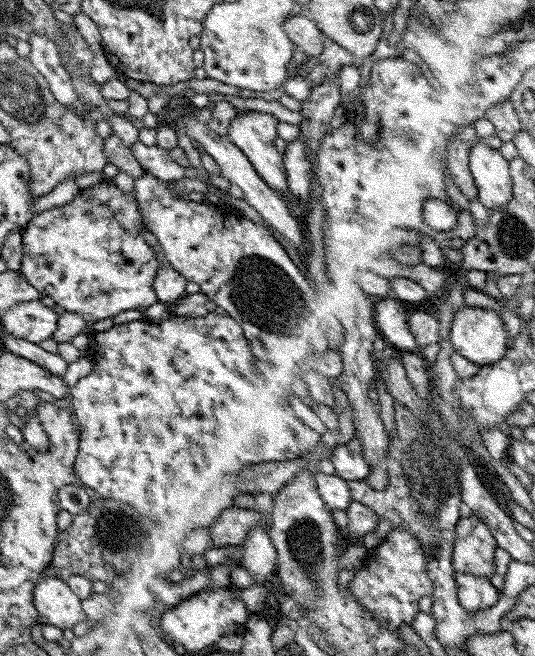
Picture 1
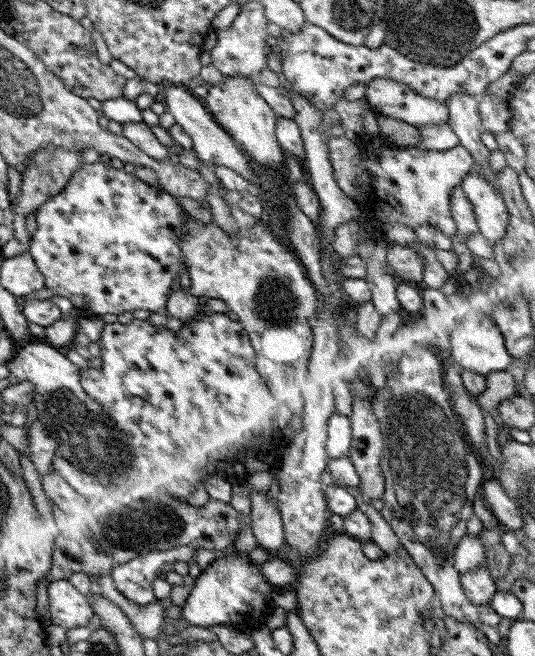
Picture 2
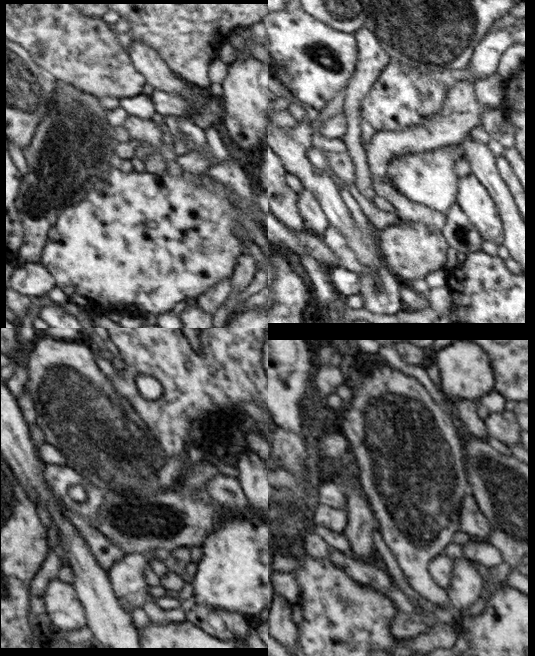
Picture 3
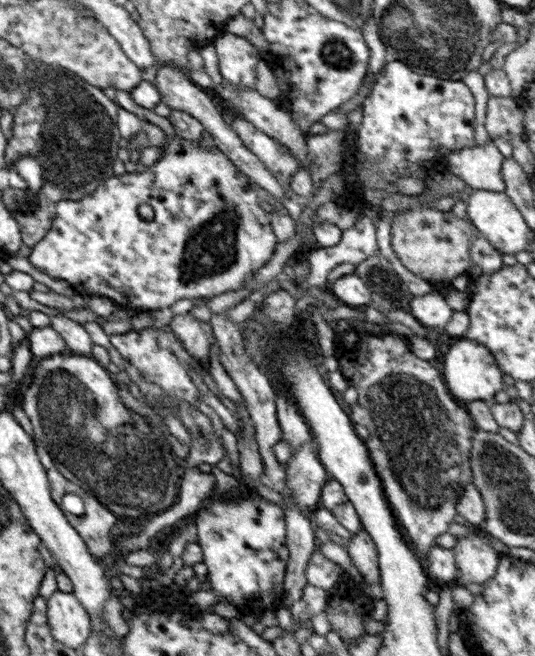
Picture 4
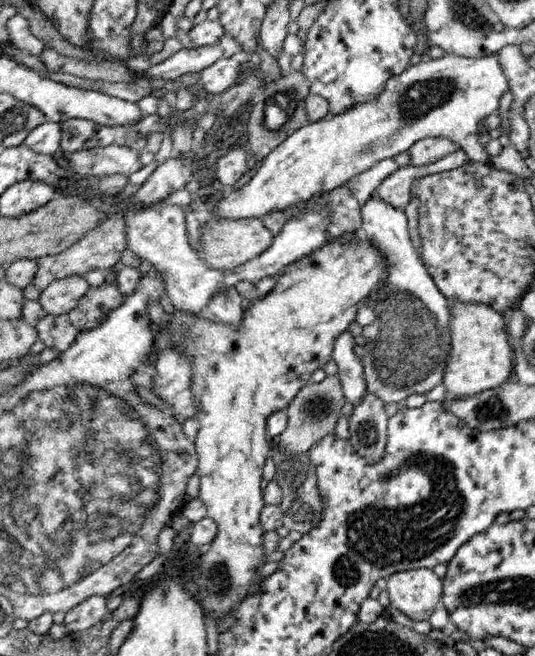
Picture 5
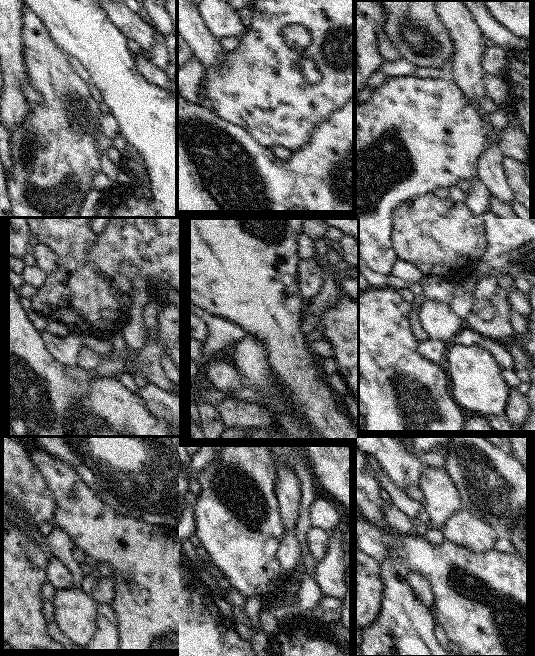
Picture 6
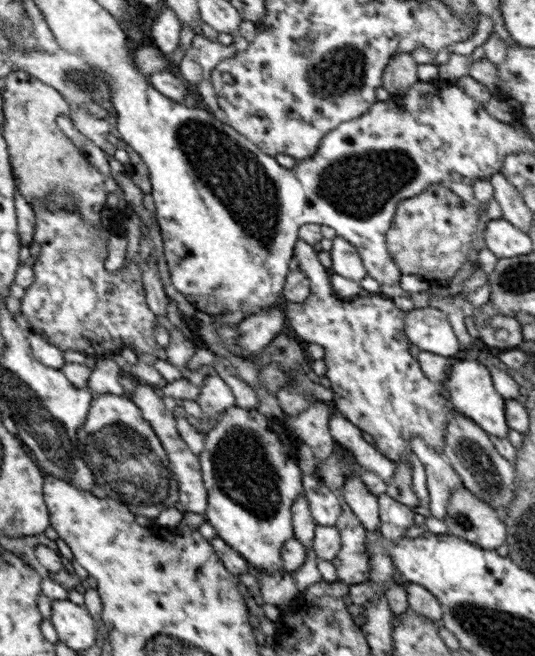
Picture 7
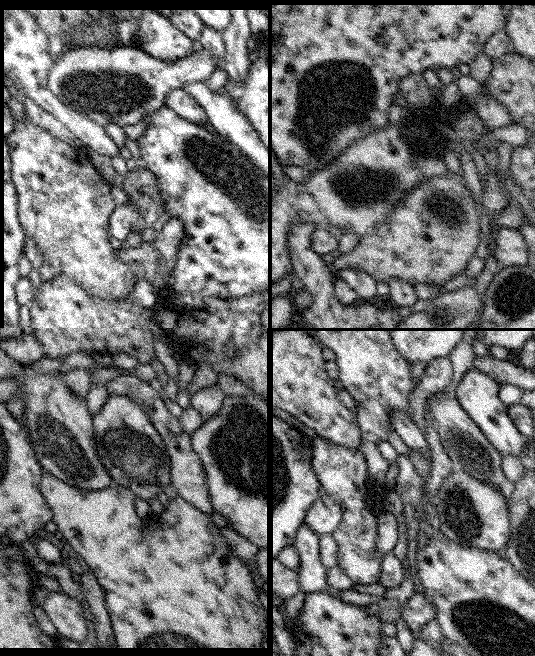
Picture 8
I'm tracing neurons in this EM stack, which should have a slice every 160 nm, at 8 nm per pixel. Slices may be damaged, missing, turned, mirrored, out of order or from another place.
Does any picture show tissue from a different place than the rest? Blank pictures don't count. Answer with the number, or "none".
5

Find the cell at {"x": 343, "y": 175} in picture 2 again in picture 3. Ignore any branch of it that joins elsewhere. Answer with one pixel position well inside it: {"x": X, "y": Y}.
{"x": 429, "y": 178}

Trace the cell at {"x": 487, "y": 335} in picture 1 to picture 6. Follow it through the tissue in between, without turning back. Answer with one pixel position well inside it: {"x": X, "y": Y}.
{"x": 477, "y": 382}

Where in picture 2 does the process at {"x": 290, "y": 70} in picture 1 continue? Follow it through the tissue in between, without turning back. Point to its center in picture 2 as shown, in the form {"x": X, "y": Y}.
{"x": 243, "y": 50}

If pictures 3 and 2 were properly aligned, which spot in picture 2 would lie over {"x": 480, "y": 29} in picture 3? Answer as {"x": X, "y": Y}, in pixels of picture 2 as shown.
{"x": 485, "y": 37}

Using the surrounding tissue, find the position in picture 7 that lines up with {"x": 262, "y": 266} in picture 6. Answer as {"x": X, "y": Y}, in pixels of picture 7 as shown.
{"x": 250, "y": 265}

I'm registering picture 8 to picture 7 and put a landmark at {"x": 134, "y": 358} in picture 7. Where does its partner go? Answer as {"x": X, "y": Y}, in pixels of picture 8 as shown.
{"x": 133, "y": 350}

